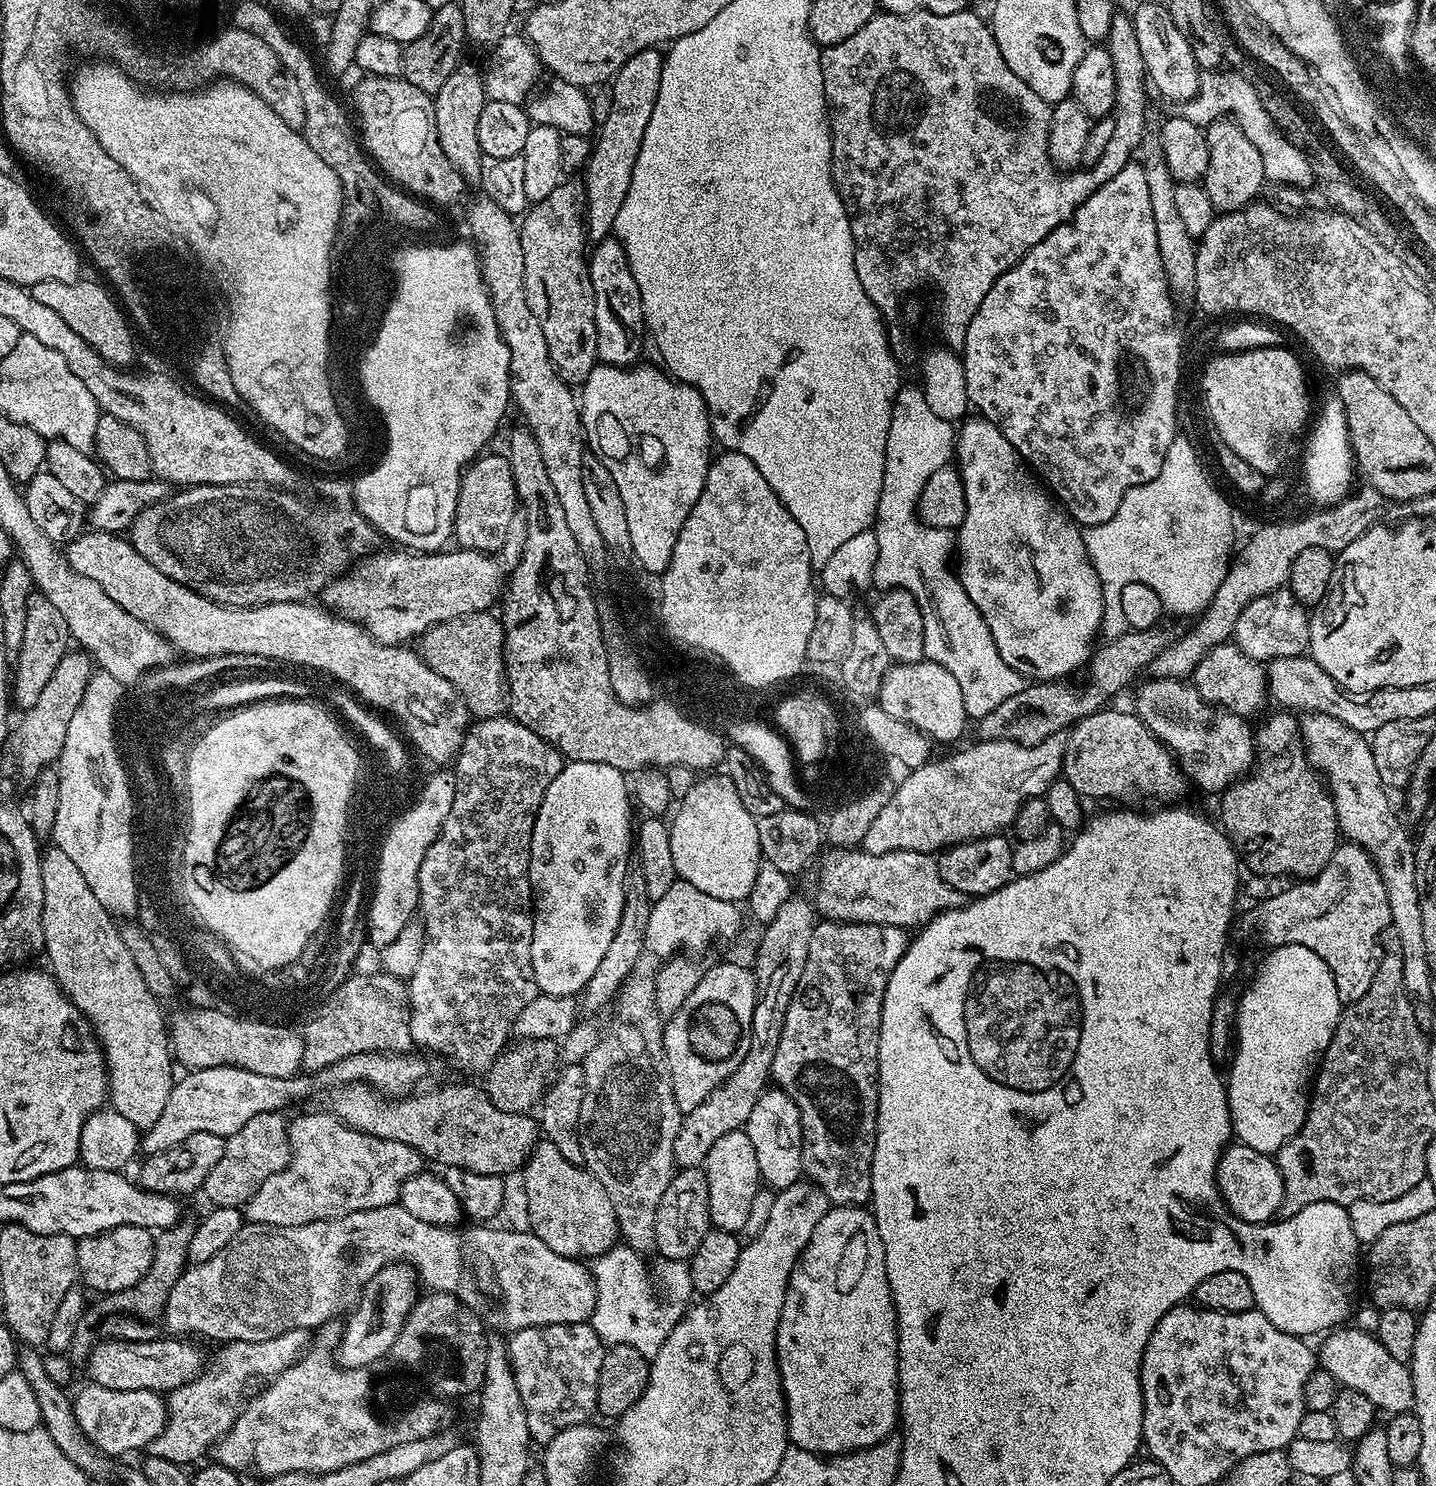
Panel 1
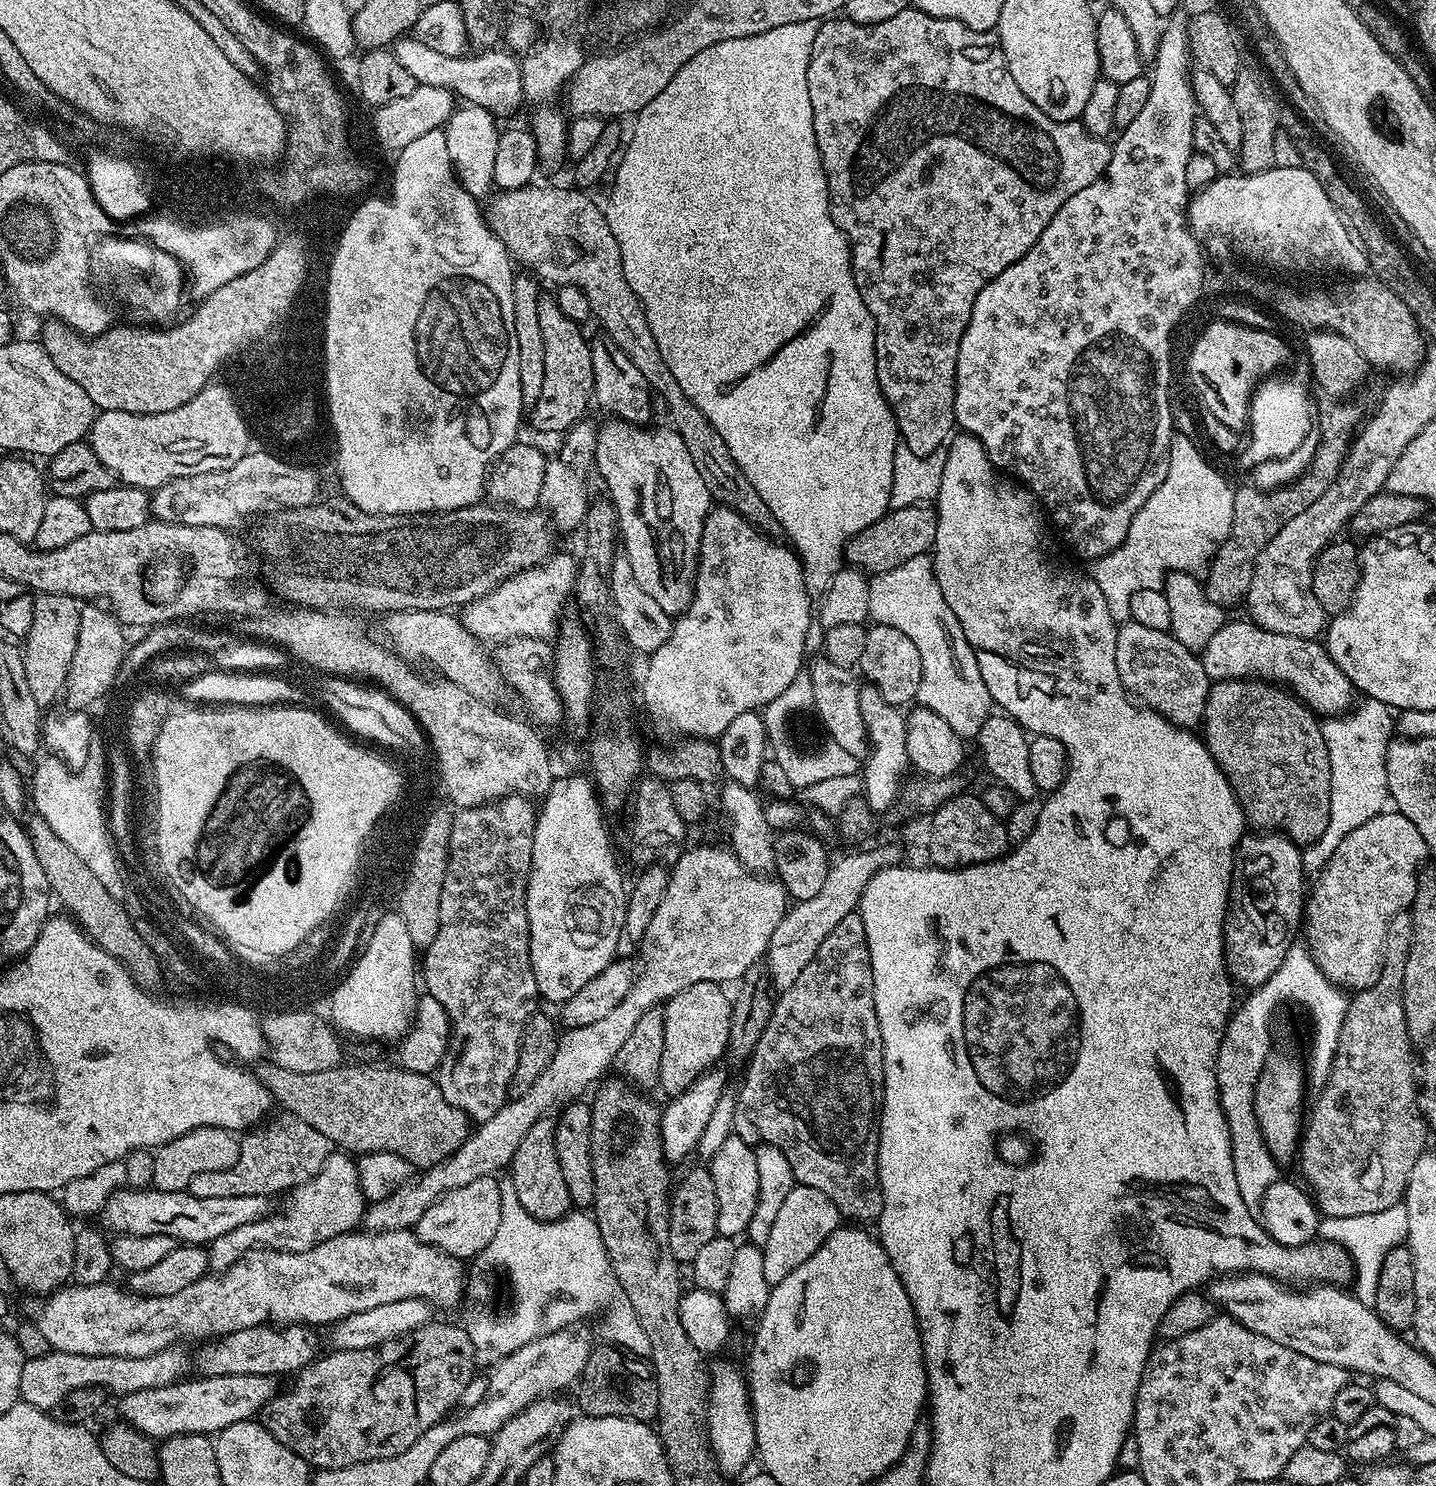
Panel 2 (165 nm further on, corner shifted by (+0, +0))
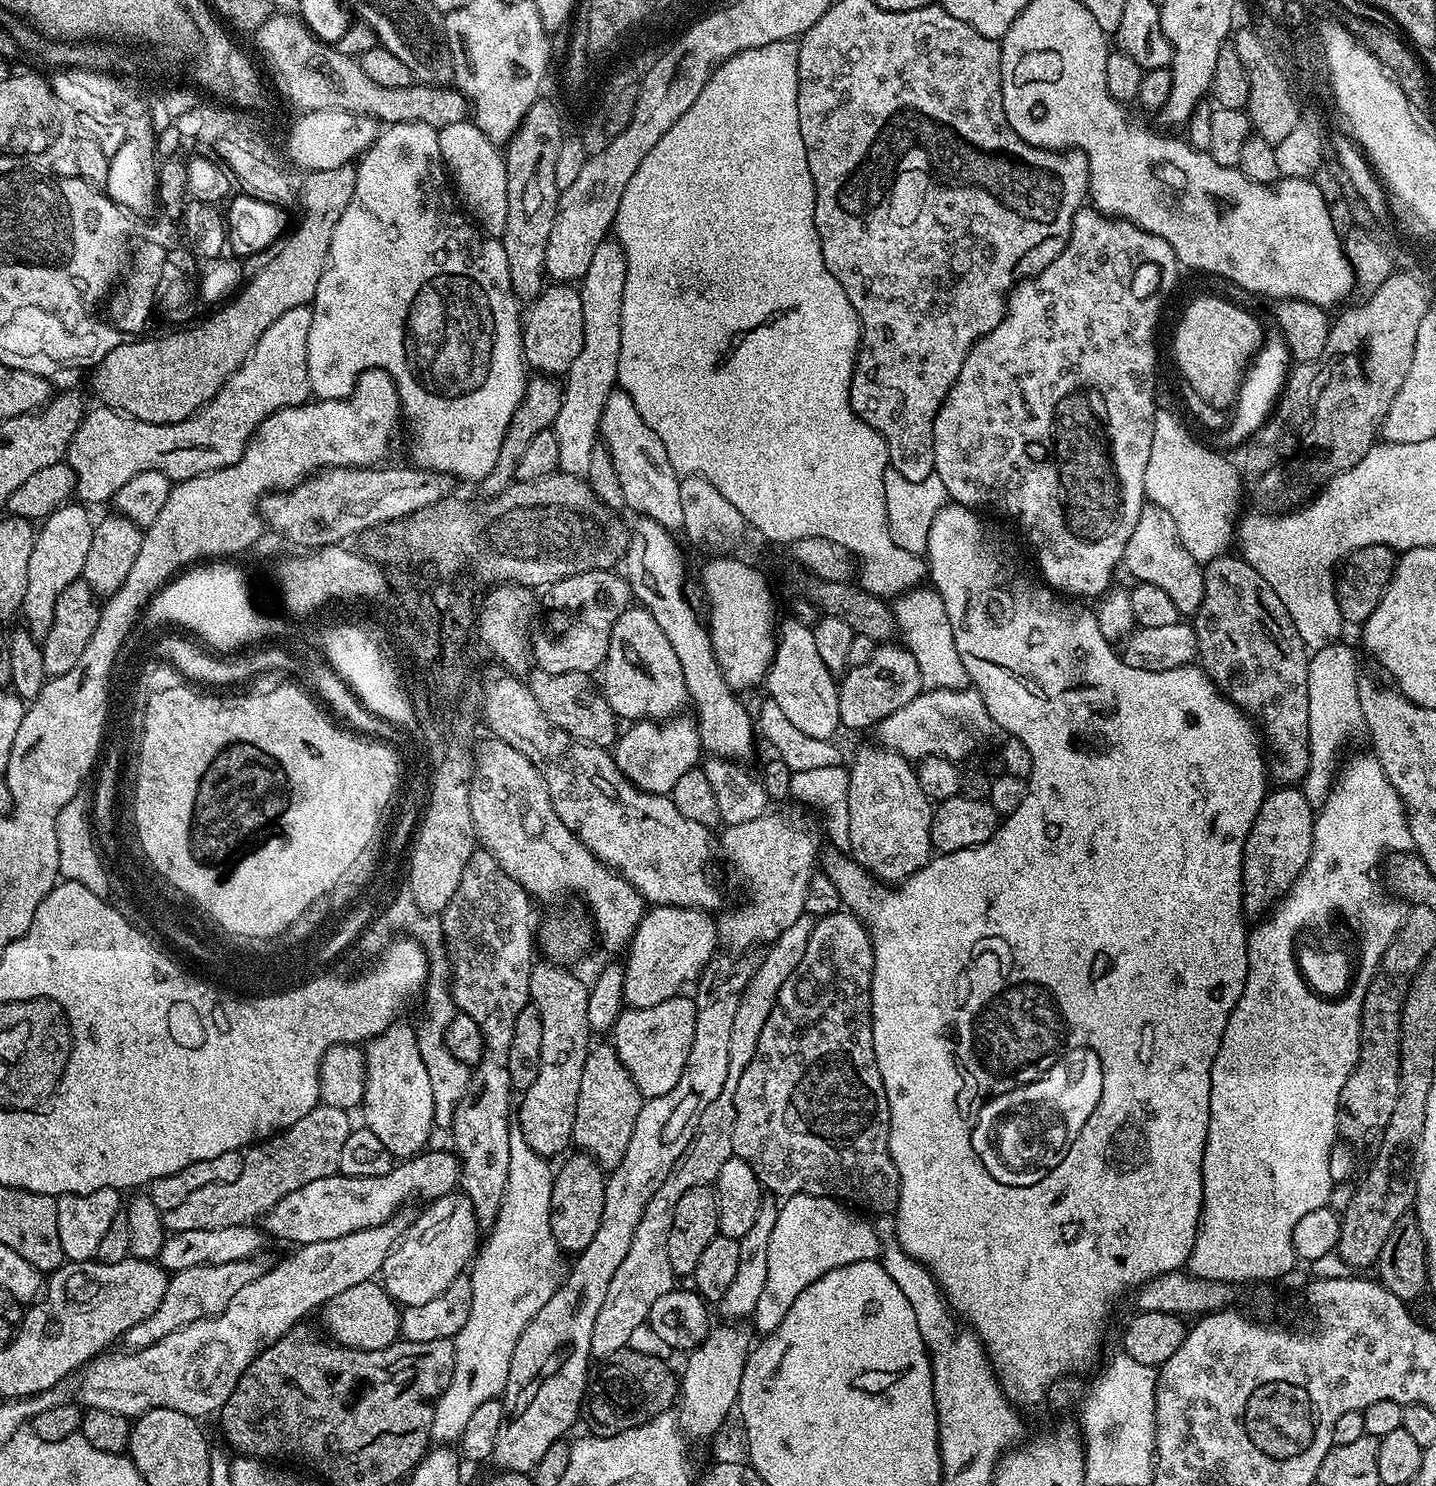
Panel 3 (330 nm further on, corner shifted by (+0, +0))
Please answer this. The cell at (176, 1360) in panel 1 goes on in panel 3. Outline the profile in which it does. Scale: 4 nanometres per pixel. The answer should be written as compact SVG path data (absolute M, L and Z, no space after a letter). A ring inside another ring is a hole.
M375 1279L350 1286L350 1290L330 1298L322 1309L324 1324L336 1339L333 1341L341 1348L357 1348L363 1352L377 1352L401 1339L400 1313L396 1301Z

